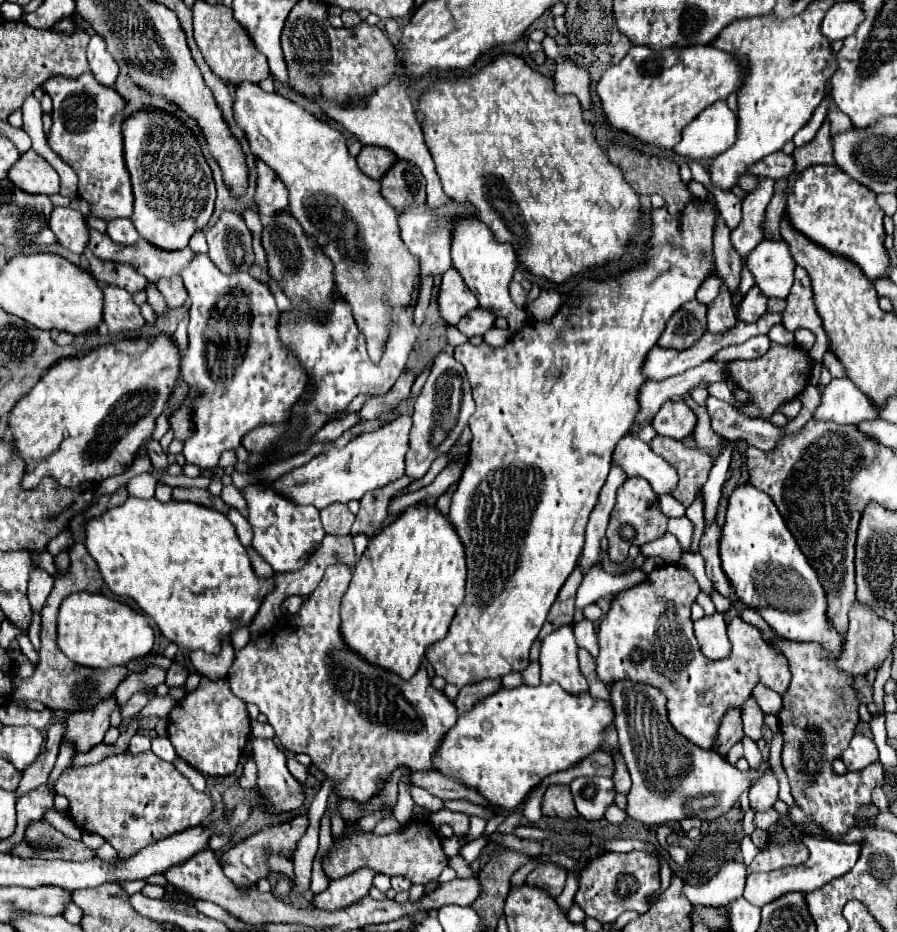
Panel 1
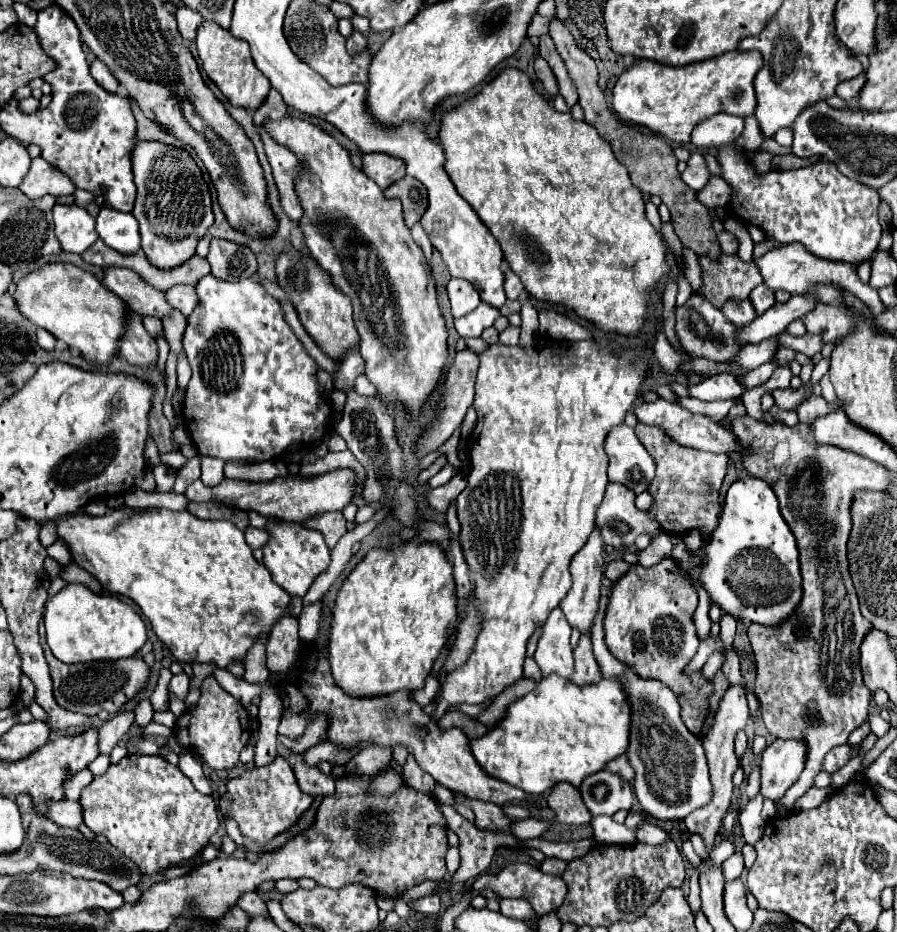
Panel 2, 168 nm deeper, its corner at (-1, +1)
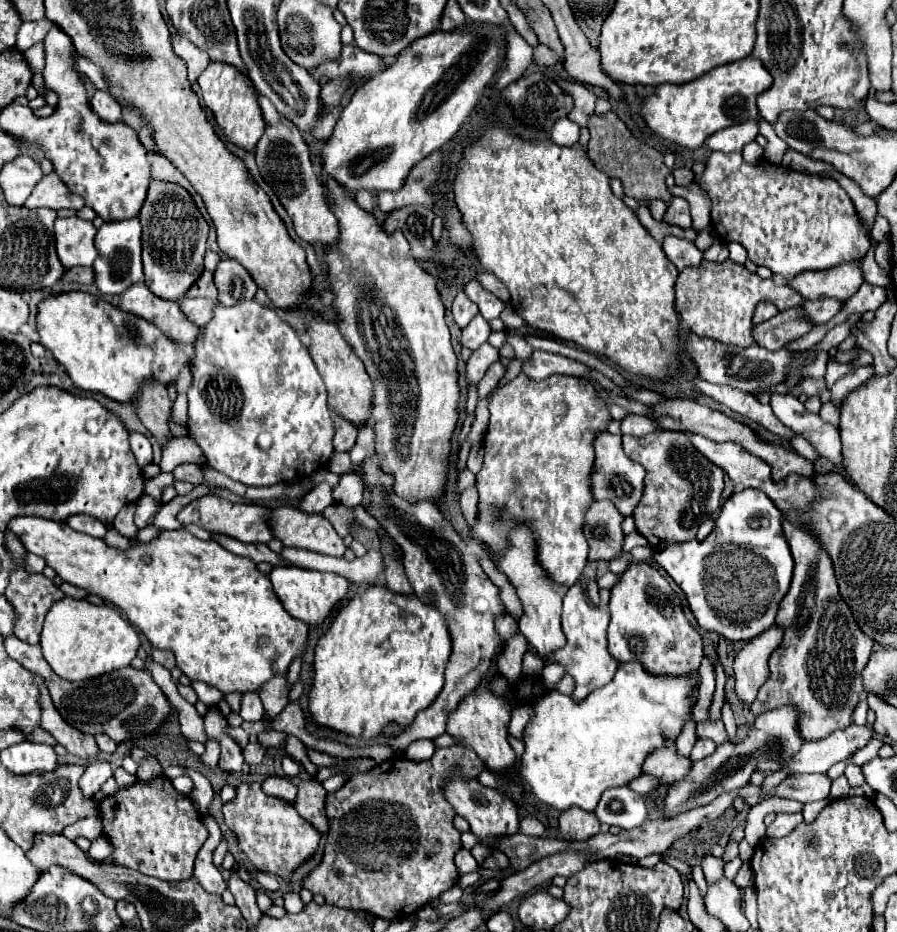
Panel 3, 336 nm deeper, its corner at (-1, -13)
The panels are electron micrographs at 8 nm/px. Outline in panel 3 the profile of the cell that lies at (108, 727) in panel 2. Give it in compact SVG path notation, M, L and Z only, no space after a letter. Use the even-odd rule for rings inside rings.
M95 761L95 763L91 763L91 765L85 769L83 777L81 777L83 797L85 797L85 799L93 797L109 777L113 777L111 763L107 763L107 761Z

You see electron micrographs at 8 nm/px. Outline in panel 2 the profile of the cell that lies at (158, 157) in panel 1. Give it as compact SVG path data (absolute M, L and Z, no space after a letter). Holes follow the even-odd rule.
M137 141L133 173L137 201L131 213L141 225L141 249L153 267L175 269L195 255L199 239L213 225L209 185L187 151L159 141Z

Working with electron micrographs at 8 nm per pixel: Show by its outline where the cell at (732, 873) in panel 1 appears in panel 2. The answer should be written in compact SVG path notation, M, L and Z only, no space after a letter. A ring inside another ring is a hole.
M735 853L727 861L723 861L723 875L725 879L737 879L743 873L743 855Z

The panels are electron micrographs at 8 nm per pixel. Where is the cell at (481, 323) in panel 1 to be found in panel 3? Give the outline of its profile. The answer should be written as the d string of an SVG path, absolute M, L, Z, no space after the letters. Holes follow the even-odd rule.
M477 315L477 317L463 329L463 333L461 333L461 345L475 351L481 343L487 341L489 335L491 335L489 323L487 323L481 315Z

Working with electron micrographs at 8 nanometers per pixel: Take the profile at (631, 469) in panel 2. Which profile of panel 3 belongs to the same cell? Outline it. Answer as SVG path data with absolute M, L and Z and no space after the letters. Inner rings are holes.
M599 433L595 439L595 471L593 471L593 495L597 501L609 499L615 503L615 507L625 515L631 517L637 503L643 495L643 481L645 481L645 469L639 463L633 463L623 447L621 447L621 435L611 433Z

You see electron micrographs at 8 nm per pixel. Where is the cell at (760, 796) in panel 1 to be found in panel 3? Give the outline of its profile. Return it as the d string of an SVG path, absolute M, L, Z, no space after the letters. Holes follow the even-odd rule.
M849 725L843 731L833 731L819 741L807 741L793 759L787 759L781 767L789 769L789 775L825 773L837 761L849 759L857 749L865 747L873 737L871 727Z

